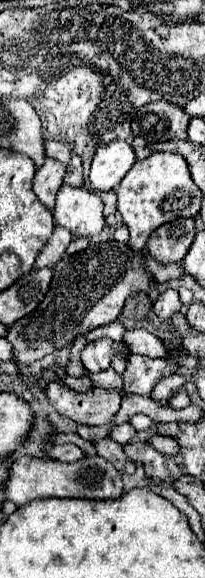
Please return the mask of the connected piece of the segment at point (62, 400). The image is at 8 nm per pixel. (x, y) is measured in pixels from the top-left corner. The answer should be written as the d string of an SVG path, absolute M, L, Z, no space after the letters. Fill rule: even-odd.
M49 382L45 394L59 414L85 426L103 426L121 408L121 396L117 392L105 392L103 388L75 392L63 382Z

